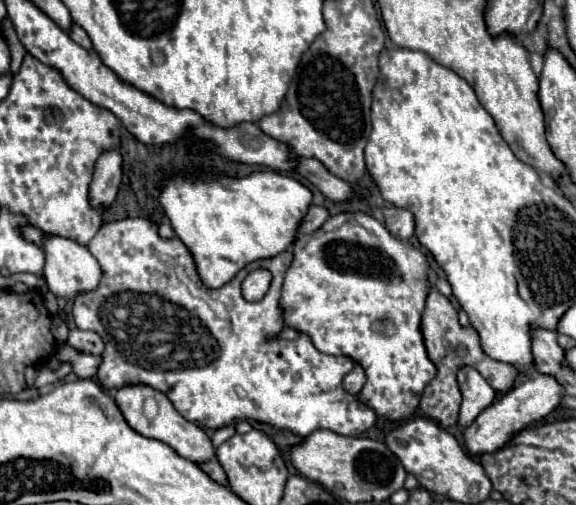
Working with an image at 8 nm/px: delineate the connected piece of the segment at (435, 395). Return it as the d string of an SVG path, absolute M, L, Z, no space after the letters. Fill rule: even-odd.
M435 287L431 289L429 297L427 297L427 307L423 313L423 339L425 339L425 347L429 353L429 359L433 361L433 365L437 367L437 375L435 379L425 387L423 395L421 395L421 413L427 415L429 419L435 419L435 423L441 429L447 429L451 425L457 423L457 415L459 415L459 405L461 405L461 391L459 391L459 383L457 383L457 371L463 365L471 365L475 367L485 379L487 383L501 393L507 393L515 379L517 379L517 367L511 363L503 363L503 361L495 361L491 359L483 349L481 349L481 337L479 333L469 325L463 327L457 319L457 309L451 305L451 301L447 297L443 297Z

